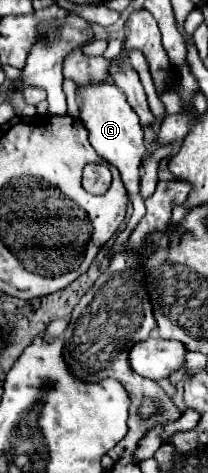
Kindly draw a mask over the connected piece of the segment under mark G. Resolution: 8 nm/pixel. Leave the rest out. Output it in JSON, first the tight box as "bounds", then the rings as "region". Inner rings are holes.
{"bounds":[78,81,146,255],"region":[[[102,81],[100,85],[92,83],[92,85],[86,85],[86,87],[80,87],[78,97],[80,97],[80,111],[82,111],[80,121],[84,123],[84,127],[90,133],[92,147],[96,149],[96,153],[100,157],[104,157],[110,165],[114,165],[120,171],[122,181],[126,185],[126,191],[128,191],[128,195],[132,199],[132,205],[134,205],[134,213],[132,213],[126,229],[116,237],[114,253],[112,253],[112,255],[116,255],[146,213],[144,201],[138,195],[138,191],[140,191],[140,165],[142,165],[142,159],[146,157],[146,147],[144,147],[144,141],[142,141],[142,127],[138,123],[136,113],[128,105],[128,101],[124,97],[124,91],[118,85],[114,85],[112,81]]]}

